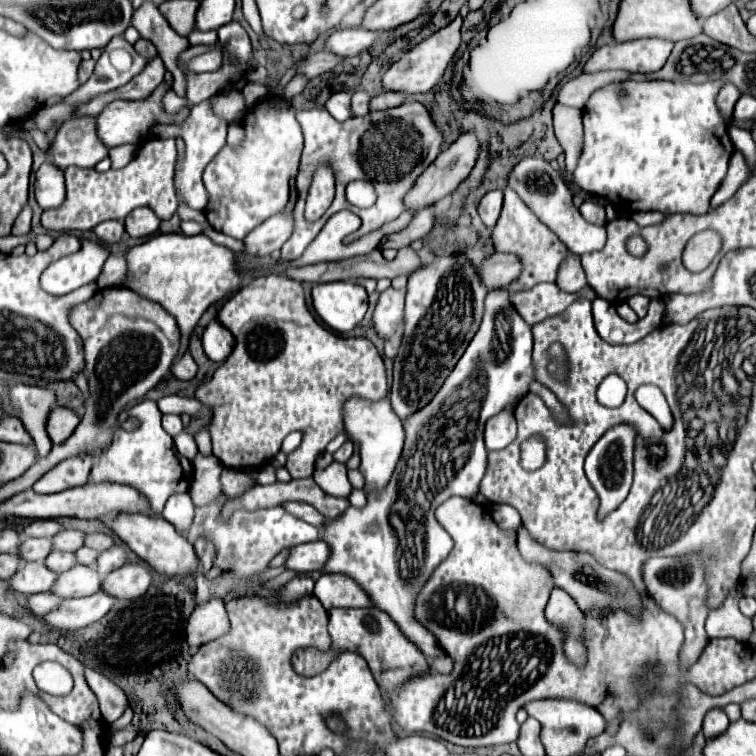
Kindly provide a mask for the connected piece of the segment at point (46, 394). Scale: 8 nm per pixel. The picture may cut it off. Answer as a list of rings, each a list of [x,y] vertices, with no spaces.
[[[12,382],[10,400],[12,400],[12,406],[18,410],[18,418],[24,422],[26,430],[32,434],[40,458],[46,458],[52,448],[52,442],[46,436],[46,416],[56,402],[56,394],[44,388]]]

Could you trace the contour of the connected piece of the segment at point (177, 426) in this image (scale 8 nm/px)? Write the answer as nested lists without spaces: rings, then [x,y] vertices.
[[[166,414],[166,416],[162,418],[162,428],[164,428],[172,438],[178,436],[178,432],[184,430],[182,420],[180,420],[180,416],[176,416],[176,414]]]

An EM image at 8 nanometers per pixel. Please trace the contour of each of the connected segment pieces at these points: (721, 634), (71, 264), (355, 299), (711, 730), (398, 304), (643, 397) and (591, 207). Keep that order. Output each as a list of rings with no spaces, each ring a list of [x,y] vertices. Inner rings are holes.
[[[734,584],[732,590],[728,592],[728,596],[724,598],[724,602],[710,610],[708,618],[706,618],[706,632],[710,638],[726,638],[732,636],[740,642],[748,642],[752,628],[752,620],[746,618],[740,610],[738,610],[738,600],[744,596],[744,588],[742,584]]]
[[[82,240],[82,248],[74,256],[64,256],[50,264],[42,274],[42,288],[48,294],[62,296],[84,284],[96,282],[110,250],[104,244]]]
[[[352,280],[314,284],[312,304],[326,326],[346,334],[364,318],[368,310],[368,294],[358,282]]]
[[[714,708],[714,710],[710,710],[708,714],[706,714],[706,718],[704,718],[704,724],[702,724],[702,730],[704,730],[704,736],[708,738],[708,740],[712,740],[714,736],[720,736],[726,728],[728,728],[728,718],[726,718],[726,714],[720,710],[720,708]]]
[[[388,288],[380,294],[378,306],[374,310],[374,328],[388,340],[390,336],[402,336],[402,316],[404,316],[404,296],[406,290]]]
[[[640,386],[636,390],[636,400],[646,412],[650,412],[660,422],[660,426],[664,430],[672,428],[672,422],[674,422],[672,412],[670,412],[668,402],[666,402],[666,398],[658,386]]]
[[[584,202],[580,206],[580,214],[592,222],[592,224],[598,224],[598,226],[604,226],[606,224],[606,216],[604,216],[604,208],[596,206],[596,204],[590,204],[590,202]]]

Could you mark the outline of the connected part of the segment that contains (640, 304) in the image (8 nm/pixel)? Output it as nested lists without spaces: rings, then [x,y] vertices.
[[[636,294],[636,296],[630,296],[628,300],[628,306],[638,314],[638,316],[646,316],[646,310],[648,310],[648,298],[642,296],[642,294]]]

